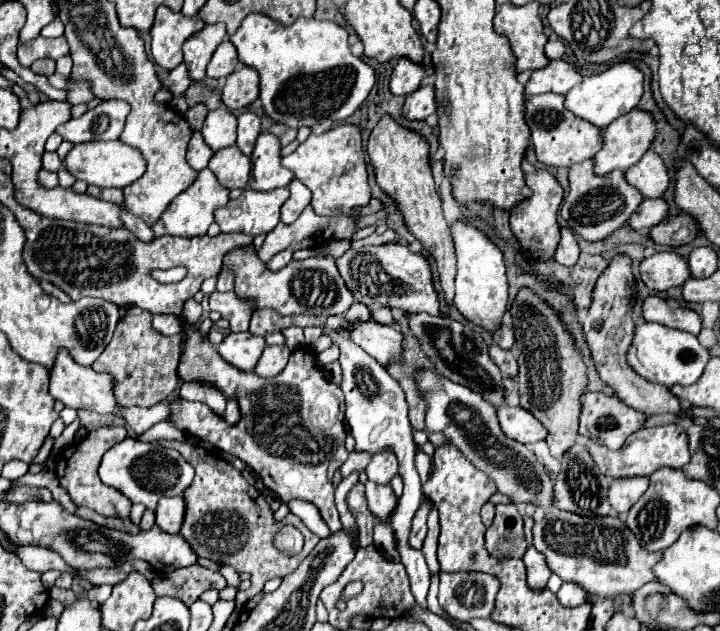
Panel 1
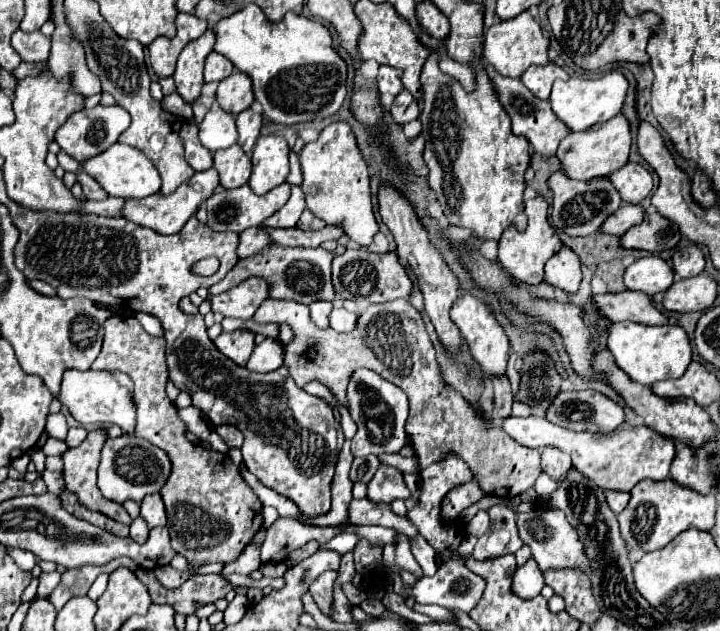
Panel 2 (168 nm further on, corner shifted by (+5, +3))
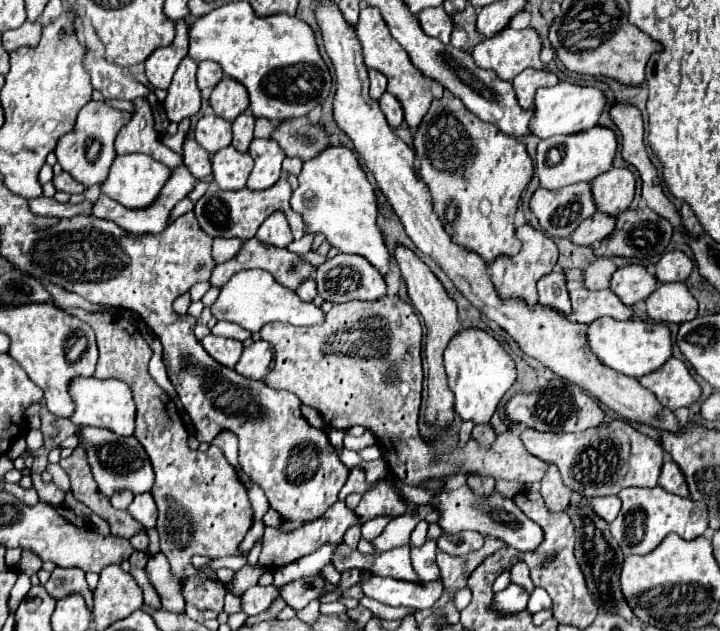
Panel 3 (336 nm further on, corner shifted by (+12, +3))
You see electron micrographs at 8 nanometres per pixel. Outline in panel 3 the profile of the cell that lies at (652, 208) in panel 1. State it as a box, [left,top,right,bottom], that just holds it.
[570,212,614,246]

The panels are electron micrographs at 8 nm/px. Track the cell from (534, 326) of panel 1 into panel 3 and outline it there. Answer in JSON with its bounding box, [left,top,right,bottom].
[540,464,572,512]

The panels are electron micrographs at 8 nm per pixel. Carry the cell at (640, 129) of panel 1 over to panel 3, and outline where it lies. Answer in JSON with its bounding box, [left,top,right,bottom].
[536,126,618,190]

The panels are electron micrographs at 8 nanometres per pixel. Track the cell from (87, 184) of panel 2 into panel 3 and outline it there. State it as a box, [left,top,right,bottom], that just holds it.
[52,172,84,194]

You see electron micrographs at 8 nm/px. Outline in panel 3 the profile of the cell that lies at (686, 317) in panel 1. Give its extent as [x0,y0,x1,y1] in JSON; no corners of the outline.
[570,288,632,324]

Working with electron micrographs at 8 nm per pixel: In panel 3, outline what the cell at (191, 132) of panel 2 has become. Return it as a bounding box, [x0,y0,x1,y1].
[184,132,212,180]

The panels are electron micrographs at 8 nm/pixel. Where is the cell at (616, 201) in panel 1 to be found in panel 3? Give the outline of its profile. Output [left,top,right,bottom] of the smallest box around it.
[530,182,596,236]

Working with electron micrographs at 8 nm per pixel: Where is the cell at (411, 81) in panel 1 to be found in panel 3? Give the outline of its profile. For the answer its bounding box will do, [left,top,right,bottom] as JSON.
[368,70,386,100]

